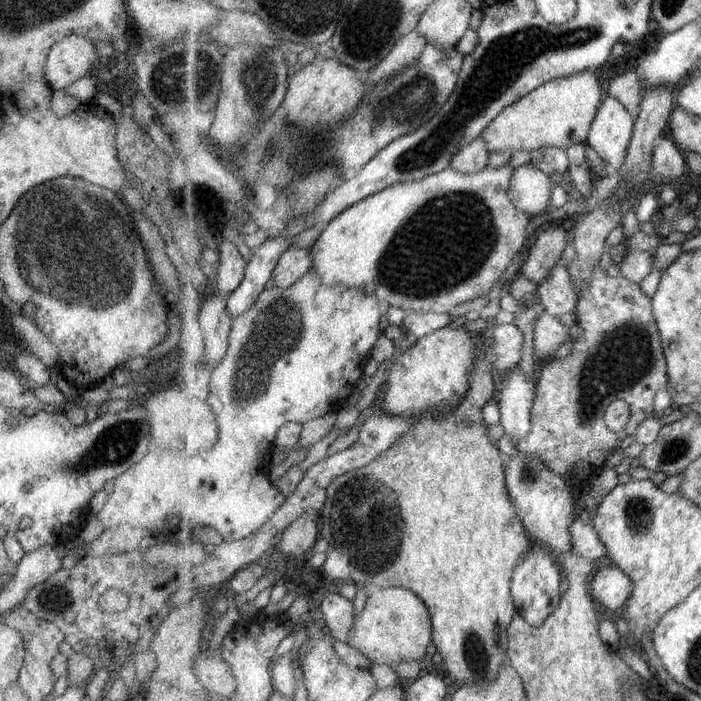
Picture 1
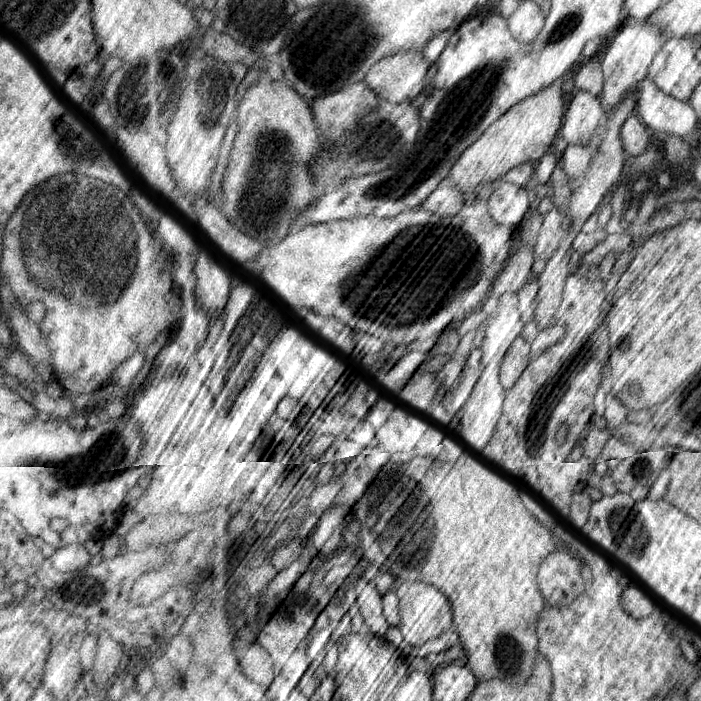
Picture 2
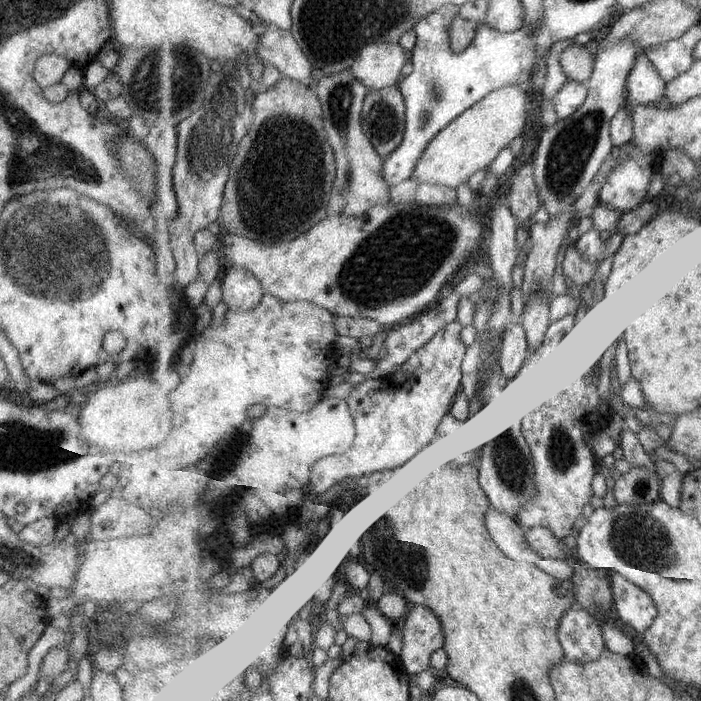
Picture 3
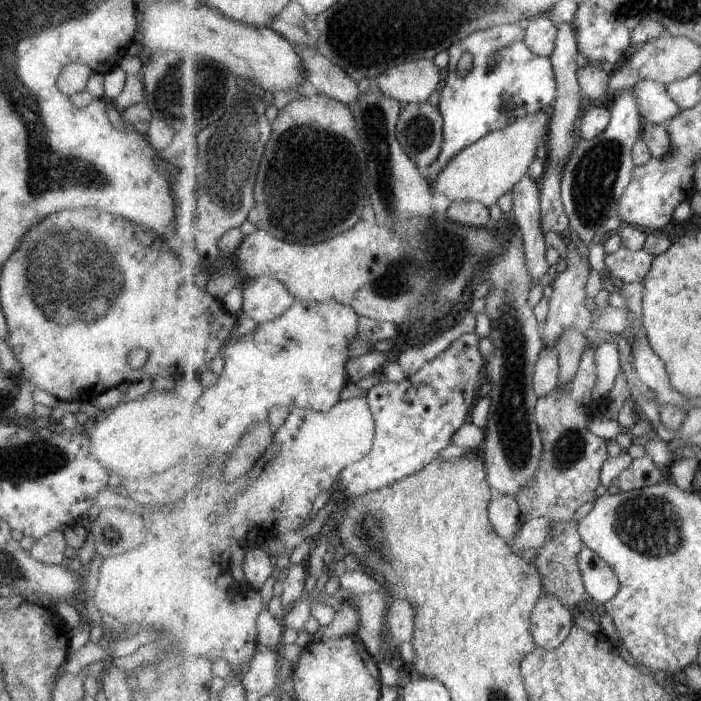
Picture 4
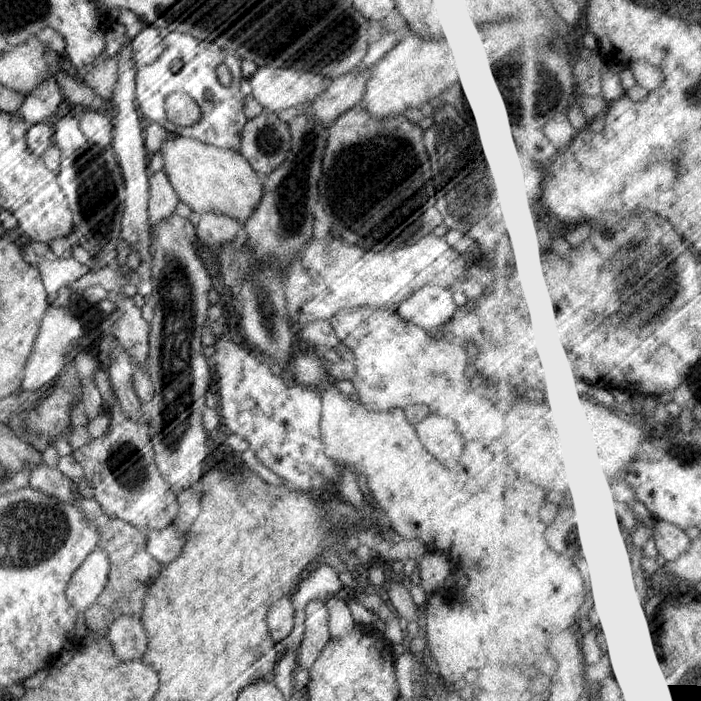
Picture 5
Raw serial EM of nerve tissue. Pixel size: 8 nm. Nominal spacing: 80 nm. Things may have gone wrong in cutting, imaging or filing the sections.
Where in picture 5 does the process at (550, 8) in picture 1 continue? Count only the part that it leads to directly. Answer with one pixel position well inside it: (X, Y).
(145, 47)

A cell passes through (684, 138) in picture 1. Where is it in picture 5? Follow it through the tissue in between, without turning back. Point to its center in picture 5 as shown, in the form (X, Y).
(42, 102)

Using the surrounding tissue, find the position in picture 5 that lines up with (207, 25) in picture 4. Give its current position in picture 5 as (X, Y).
(509, 20)

